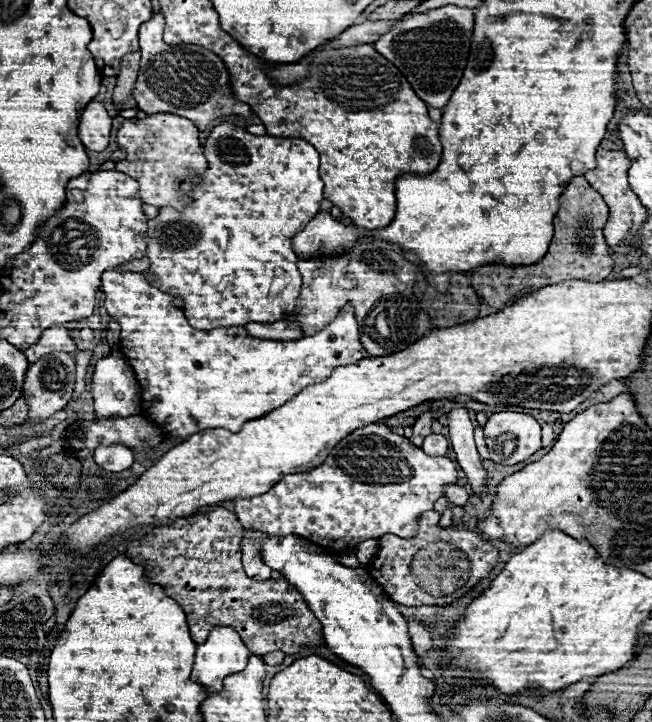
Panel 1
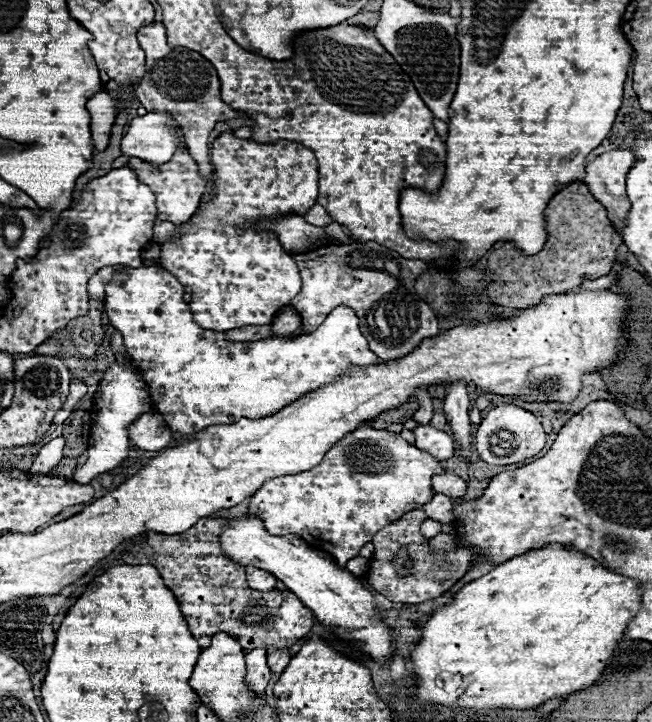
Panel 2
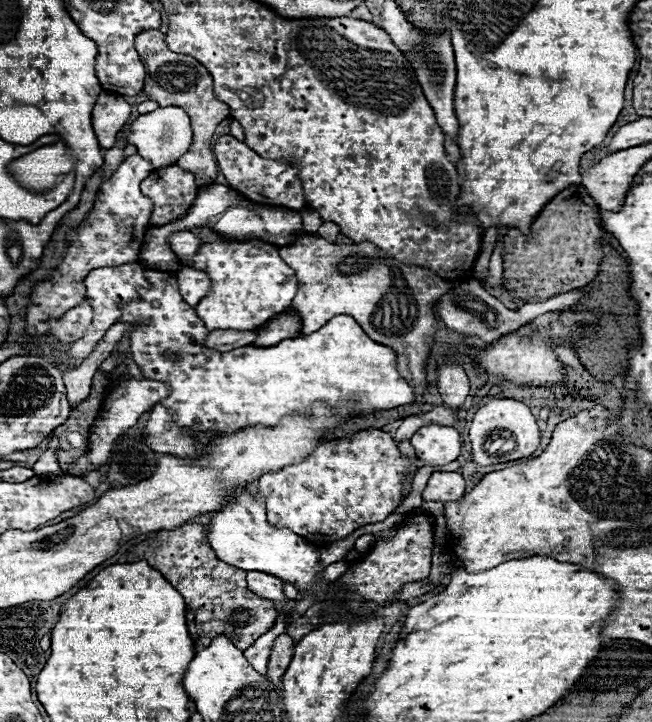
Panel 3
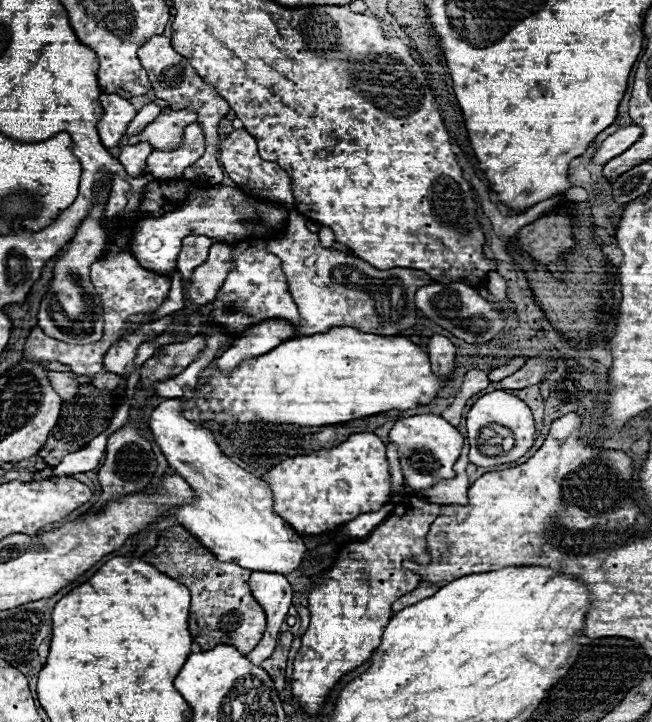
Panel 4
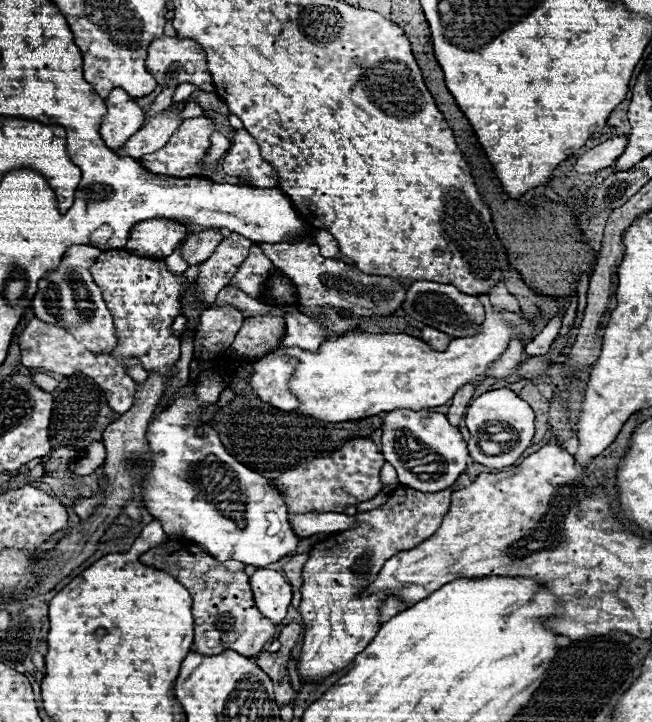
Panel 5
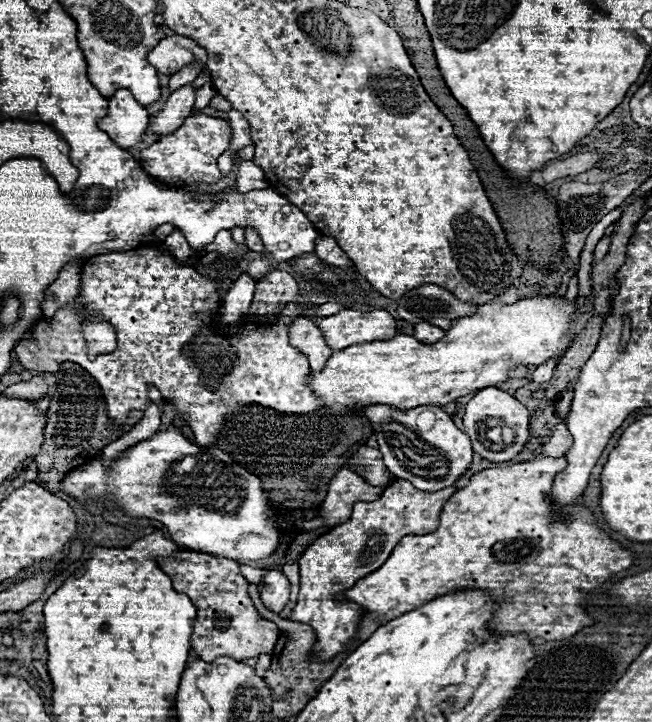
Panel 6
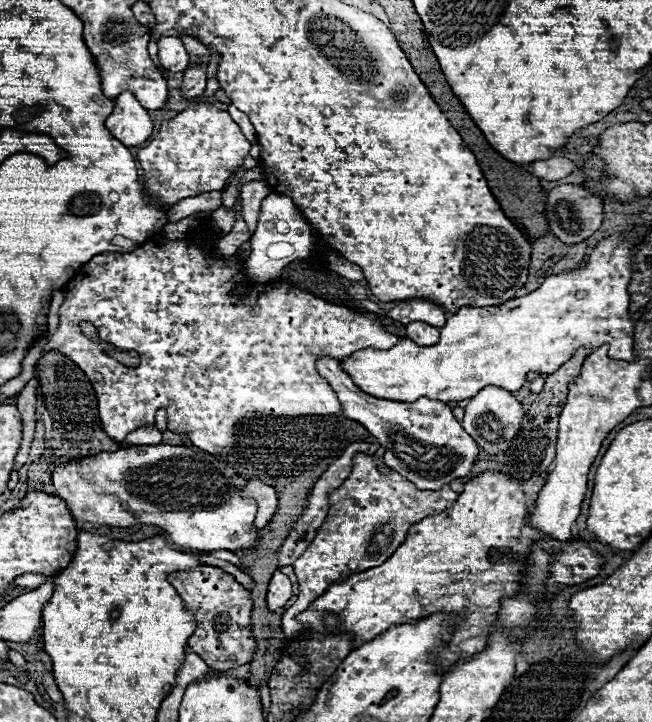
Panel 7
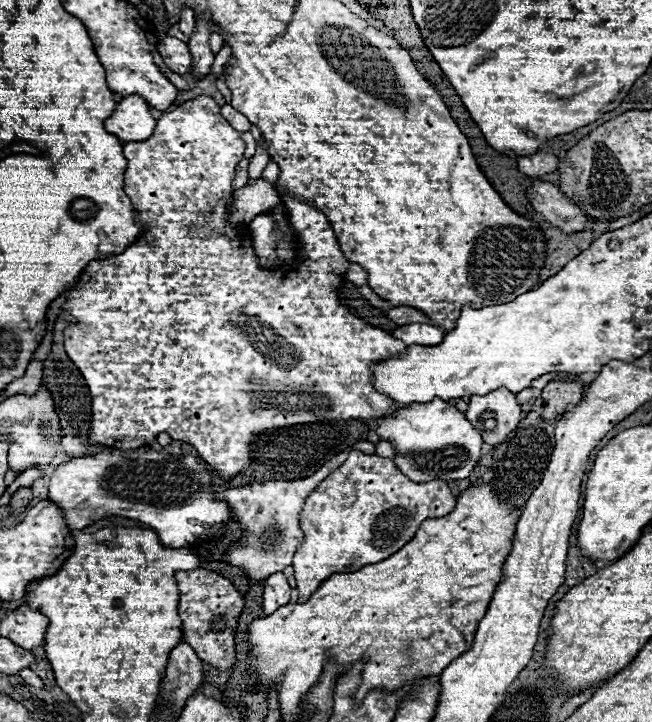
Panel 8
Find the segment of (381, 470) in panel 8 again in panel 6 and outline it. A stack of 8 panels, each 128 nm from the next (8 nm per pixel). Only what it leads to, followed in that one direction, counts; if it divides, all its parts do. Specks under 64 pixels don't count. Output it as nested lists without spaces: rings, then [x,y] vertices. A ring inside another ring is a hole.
[[[394,480],[378,500],[356,502],[350,520],[334,526],[328,534],[314,540],[300,556],[300,594],[290,620],[308,624],[314,628],[314,656],[320,662],[328,662],[344,652],[354,638],[358,638],[358,626],[364,616],[364,608],[342,598],[342,592],[354,586],[356,580],[378,570],[400,538],[408,534],[428,534],[438,526],[438,514],[446,500],[454,494],[454,486],[438,492],[416,490],[408,480]]]

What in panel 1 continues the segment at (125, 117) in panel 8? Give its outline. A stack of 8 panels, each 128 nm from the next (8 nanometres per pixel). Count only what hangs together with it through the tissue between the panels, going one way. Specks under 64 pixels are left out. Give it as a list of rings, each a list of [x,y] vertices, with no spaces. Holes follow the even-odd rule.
[[[92,100],[84,108],[84,114],[82,114],[82,120],[80,120],[80,126],[78,126],[78,136],[80,136],[82,144],[88,150],[102,152],[108,146],[110,130],[112,130],[112,118],[108,116],[102,102]]]

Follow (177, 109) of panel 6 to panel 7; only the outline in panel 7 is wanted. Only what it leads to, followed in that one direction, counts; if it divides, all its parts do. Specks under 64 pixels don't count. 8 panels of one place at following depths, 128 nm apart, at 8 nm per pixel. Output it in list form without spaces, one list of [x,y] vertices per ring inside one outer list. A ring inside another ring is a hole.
[[[198,66],[198,68],[190,68],[184,72],[184,82],[180,86],[182,98],[198,98],[202,96],[206,86],[206,68]]]

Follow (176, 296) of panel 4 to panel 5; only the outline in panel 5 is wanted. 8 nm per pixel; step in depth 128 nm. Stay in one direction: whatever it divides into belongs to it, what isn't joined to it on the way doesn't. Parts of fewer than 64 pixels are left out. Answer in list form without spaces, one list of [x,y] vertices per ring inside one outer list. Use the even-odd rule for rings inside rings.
[[[180,246],[174,250],[174,254],[170,254],[170,258],[166,260],[166,266],[168,266],[168,270],[174,274],[174,276],[182,276],[184,272],[186,272],[186,268],[188,268],[188,264],[182,260],[182,256],[180,256]]]

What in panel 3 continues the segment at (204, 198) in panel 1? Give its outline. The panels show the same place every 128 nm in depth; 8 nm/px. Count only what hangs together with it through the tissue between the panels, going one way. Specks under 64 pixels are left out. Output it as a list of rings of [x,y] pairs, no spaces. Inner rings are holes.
[[[230,134],[218,138],[218,142],[214,144],[214,154],[224,178],[228,180],[228,186],[236,190],[240,196],[260,205],[285,207],[296,211],[306,206],[302,182],[298,178],[300,170],[294,168],[290,162],[262,158],[254,150],[250,150],[244,142],[238,142]],[[212,236],[210,242],[200,244],[198,252],[192,256],[192,262],[188,266],[194,270],[204,270],[212,280],[208,296],[202,298],[200,304],[196,306],[196,314],[204,320],[208,330],[256,330],[262,324],[266,324],[276,312],[290,308],[290,302],[298,290],[296,272],[280,258],[280,248],[254,238],[234,240],[234,238]]]

